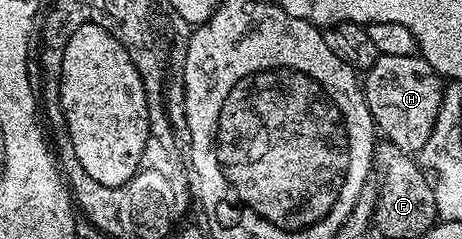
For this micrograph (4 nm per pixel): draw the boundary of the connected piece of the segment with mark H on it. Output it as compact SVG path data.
M389 54L377 58L375 65L366 69L361 80L363 96L375 119L376 129L385 135L386 143L397 146L408 154L422 153L425 142L435 135L435 124L443 101L444 77L422 54L398 56Z

